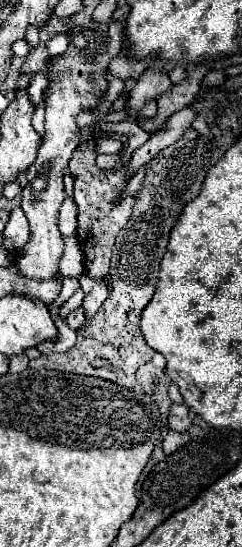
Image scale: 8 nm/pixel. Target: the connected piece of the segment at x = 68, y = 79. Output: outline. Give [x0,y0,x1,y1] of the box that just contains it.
[17,23,123,281]

